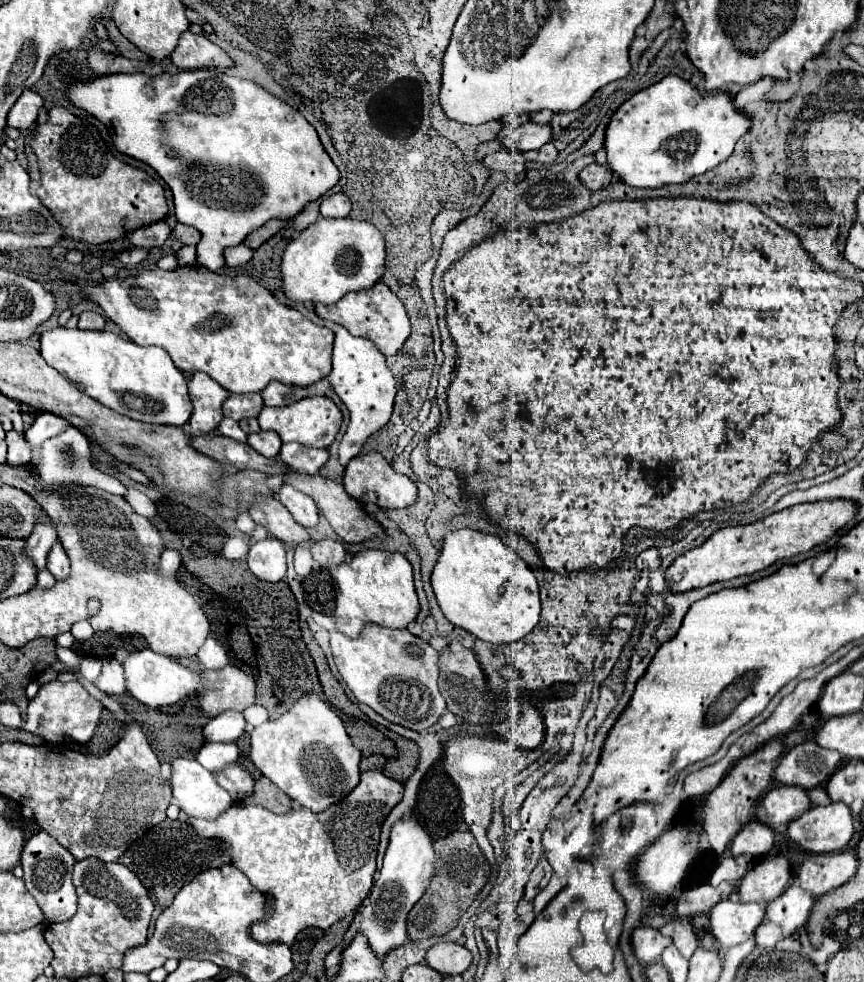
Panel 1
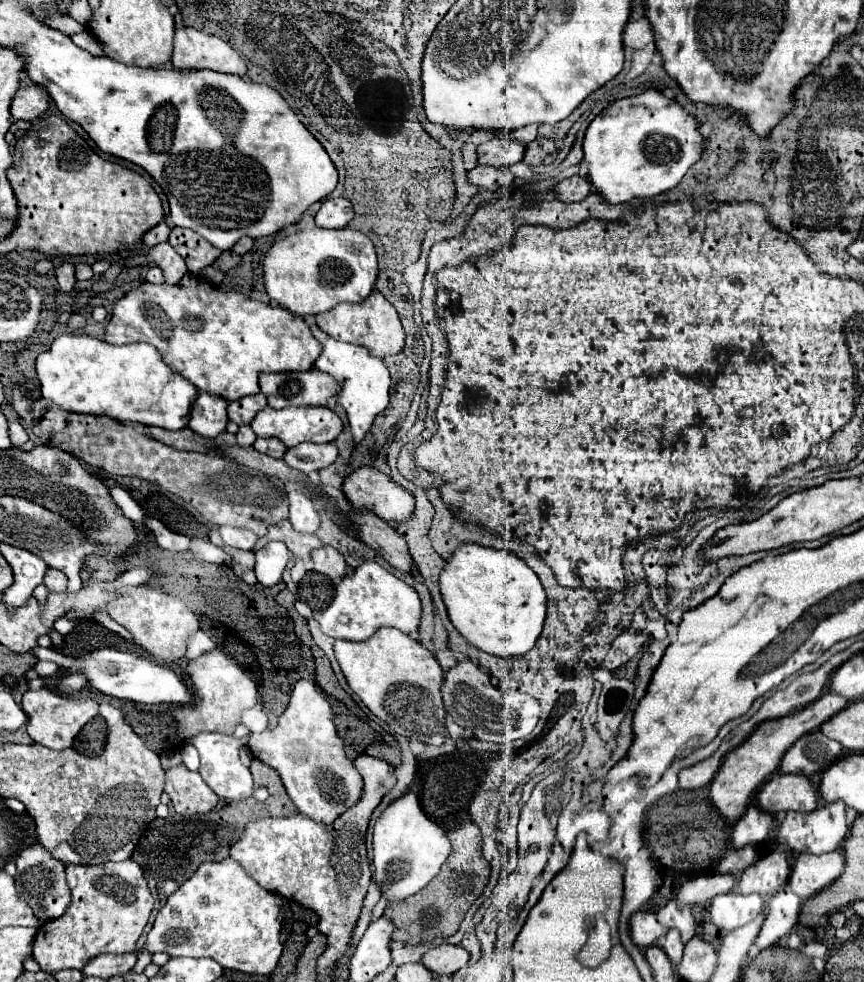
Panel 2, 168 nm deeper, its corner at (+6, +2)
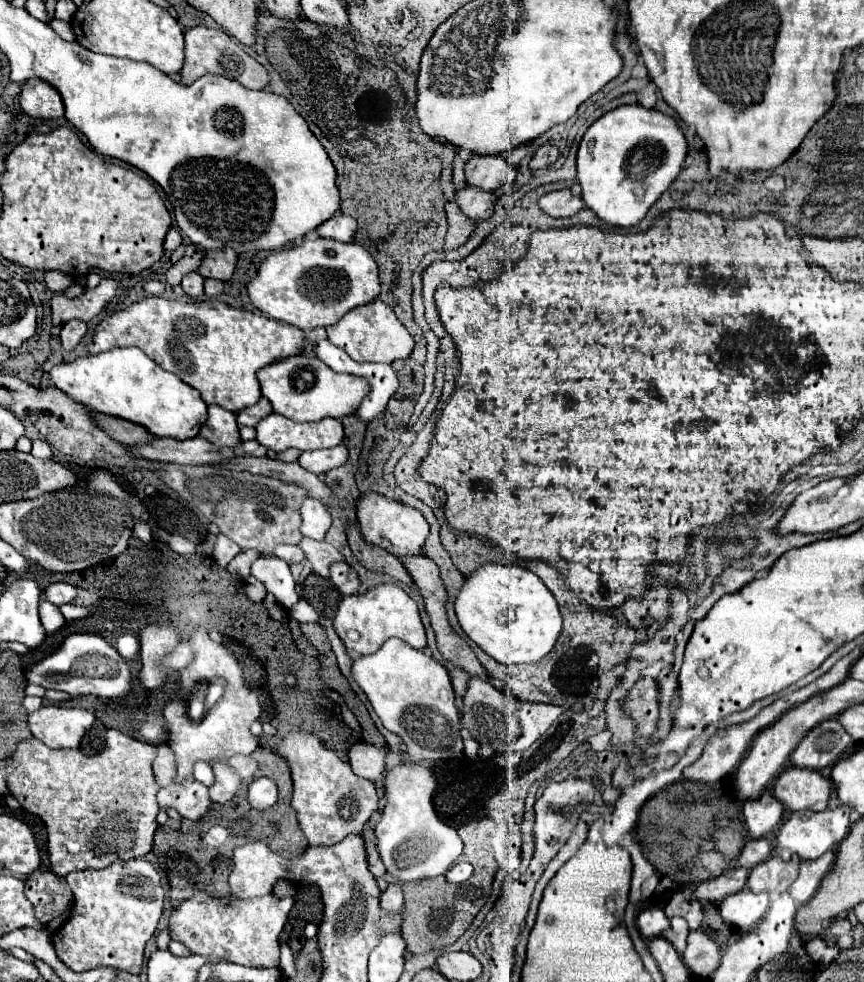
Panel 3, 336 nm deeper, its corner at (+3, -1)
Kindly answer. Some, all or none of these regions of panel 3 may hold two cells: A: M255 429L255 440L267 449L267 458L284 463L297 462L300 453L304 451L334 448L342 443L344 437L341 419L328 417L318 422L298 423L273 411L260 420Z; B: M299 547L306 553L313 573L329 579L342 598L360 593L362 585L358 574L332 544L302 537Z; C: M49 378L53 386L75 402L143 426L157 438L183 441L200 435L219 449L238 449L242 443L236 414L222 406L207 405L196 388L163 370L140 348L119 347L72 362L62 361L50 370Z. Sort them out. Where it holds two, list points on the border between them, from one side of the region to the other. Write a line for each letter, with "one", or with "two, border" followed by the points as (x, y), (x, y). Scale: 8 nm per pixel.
A: two, border (267, 450), (281, 451), (290, 447), (296, 447), (301, 451)
B: two, border (344, 561), (336, 561), (329, 568), (329, 578)
C: two, border (207, 405), (207, 416), (199, 429), (199, 434)

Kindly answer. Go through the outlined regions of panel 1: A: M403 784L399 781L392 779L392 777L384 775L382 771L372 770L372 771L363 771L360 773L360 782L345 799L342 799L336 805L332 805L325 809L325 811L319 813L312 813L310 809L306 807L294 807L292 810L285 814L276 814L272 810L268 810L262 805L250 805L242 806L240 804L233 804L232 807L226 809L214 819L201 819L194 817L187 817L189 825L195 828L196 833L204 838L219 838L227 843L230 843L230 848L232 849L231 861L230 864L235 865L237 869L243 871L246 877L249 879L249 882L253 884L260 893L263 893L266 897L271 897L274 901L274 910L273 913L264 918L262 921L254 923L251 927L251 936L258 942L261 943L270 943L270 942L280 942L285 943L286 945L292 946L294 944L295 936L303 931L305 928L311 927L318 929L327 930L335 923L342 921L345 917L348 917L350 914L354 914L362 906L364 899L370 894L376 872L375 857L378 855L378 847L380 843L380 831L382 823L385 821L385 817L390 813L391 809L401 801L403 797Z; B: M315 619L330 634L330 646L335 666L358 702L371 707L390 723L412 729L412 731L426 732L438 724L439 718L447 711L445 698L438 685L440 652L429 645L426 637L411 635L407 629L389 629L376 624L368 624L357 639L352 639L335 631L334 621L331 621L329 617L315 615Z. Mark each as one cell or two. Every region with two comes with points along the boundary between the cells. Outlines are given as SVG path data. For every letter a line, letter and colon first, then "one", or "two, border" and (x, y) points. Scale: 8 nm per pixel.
A: one
B: one

